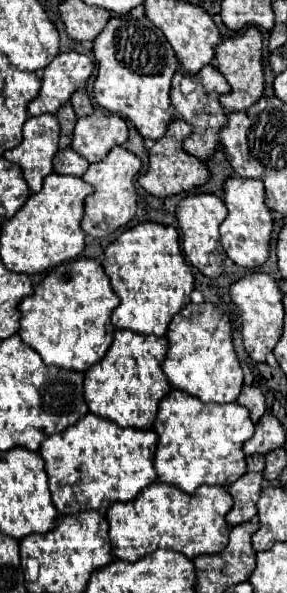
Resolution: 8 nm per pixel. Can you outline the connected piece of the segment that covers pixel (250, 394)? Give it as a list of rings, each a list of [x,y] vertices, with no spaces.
[[[245,385],[245,387],[241,389],[241,393],[239,393],[239,397],[237,397],[237,403],[243,405],[243,407],[247,407],[247,409],[251,411],[251,421],[253,421],[253,423],[257,423],[257,421],[261,419],[261,415],[265,413],[265,397],[263,397],[263,393],[261,393],[257,387],[253,387],[253,385]]]

